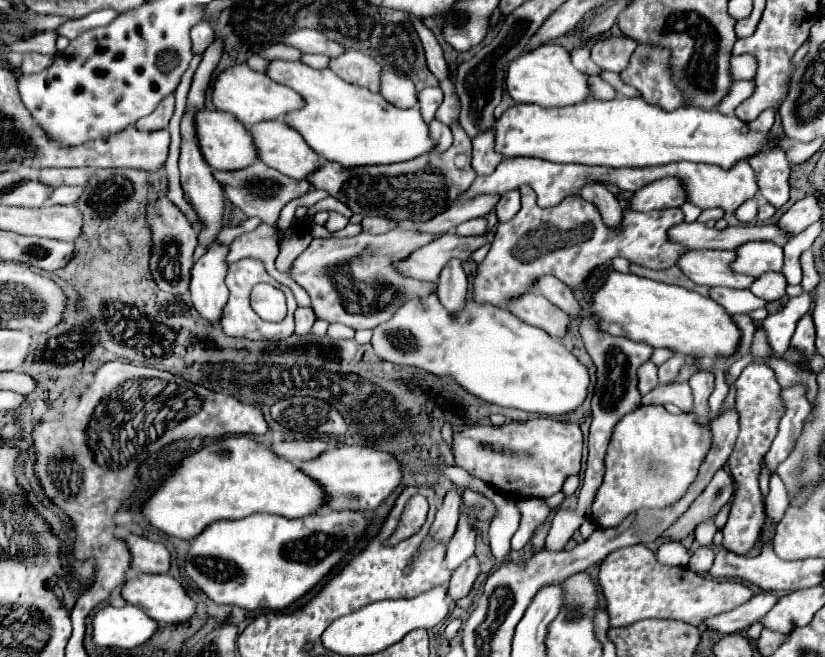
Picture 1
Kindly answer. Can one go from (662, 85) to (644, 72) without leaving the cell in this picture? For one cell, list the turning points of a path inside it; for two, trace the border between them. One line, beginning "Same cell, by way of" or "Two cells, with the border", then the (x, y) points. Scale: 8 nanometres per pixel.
Same cell, by way of (658, 71)

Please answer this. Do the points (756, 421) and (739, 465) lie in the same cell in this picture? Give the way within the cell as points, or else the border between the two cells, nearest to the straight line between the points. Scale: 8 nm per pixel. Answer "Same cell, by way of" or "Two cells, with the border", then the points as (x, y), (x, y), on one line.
Same cell, by way of (753, 447), (753, 466)

